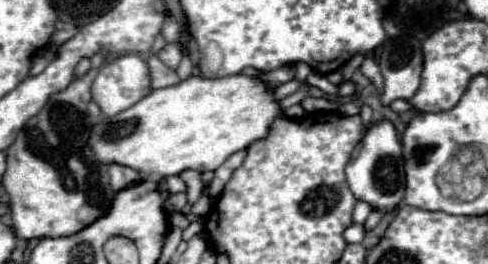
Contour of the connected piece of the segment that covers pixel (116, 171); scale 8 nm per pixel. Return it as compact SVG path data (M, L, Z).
M108 163L108 173L110 173L110 185L114 187L114 191L120 191L136 181L142 179L142 173L130 169L130 167L122 167L118 163Z

